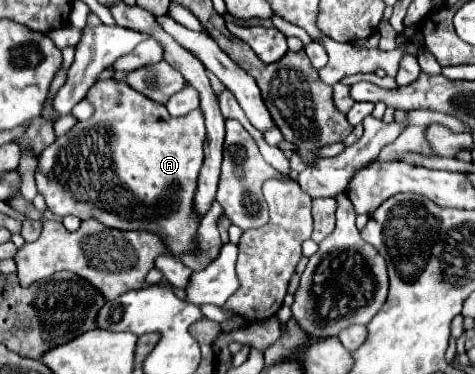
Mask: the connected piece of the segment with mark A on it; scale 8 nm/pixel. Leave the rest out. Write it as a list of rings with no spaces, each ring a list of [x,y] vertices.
[[[97,80],[87,92],[87,102],[95,110],[93,116],[87,122],[75,124],[67,136],[57,138],[37,156],[35,184],[47,208],[55,216],[73,214],[81,220],[95,218],[117,230],[151,230],[151,234],[162,236],[175,258],[189,254],[191,248],[197,250],[197,228],[201,218],[195,218],[195,186],[203,166],[203,112],[193,110],[187,116],[175,118],[163,104],[151,102],[151,98],[131,90],[125,80]]]

